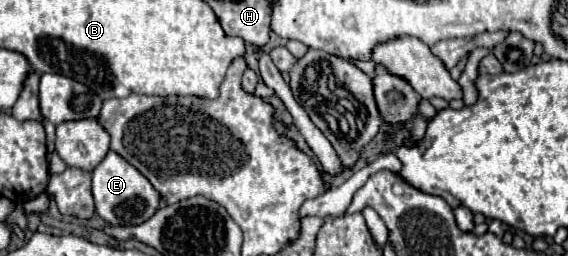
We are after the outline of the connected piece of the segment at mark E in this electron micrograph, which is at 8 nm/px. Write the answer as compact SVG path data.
M112 150L92 172L92 194L96 200L98 216L112 226L142 224L148 218L152 218L152 214L158 210L160 204L160 194L154 190L148 178L144 178L132 164L128 164L122 156L118 156Z

